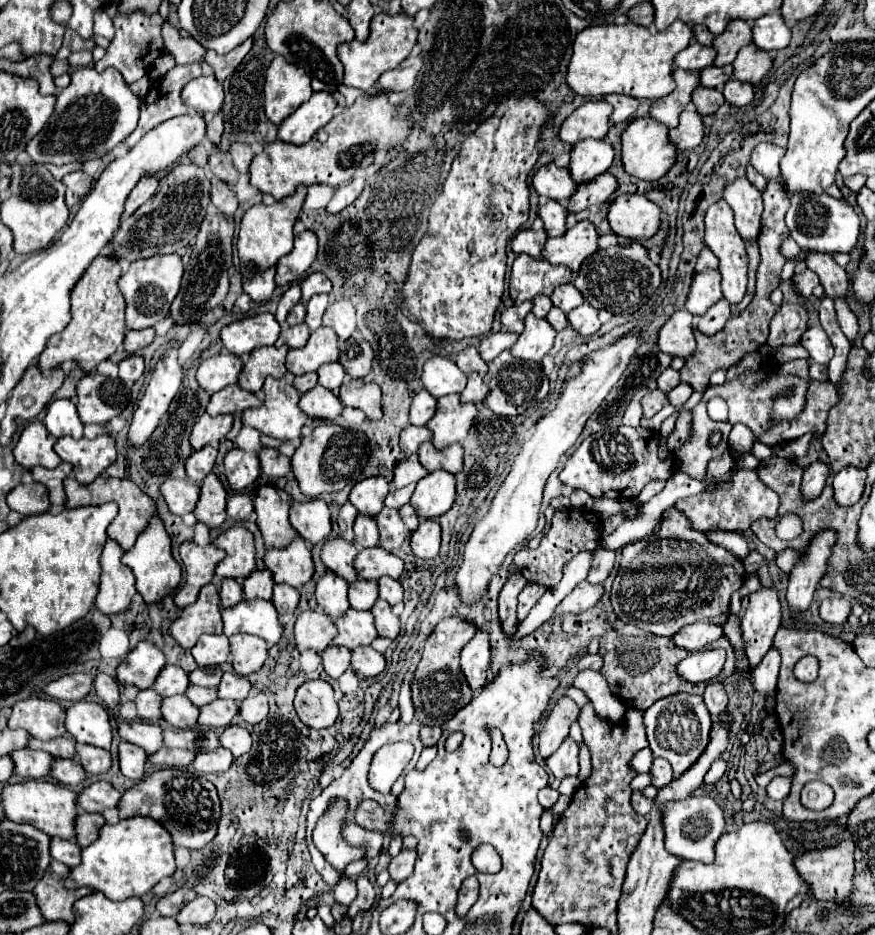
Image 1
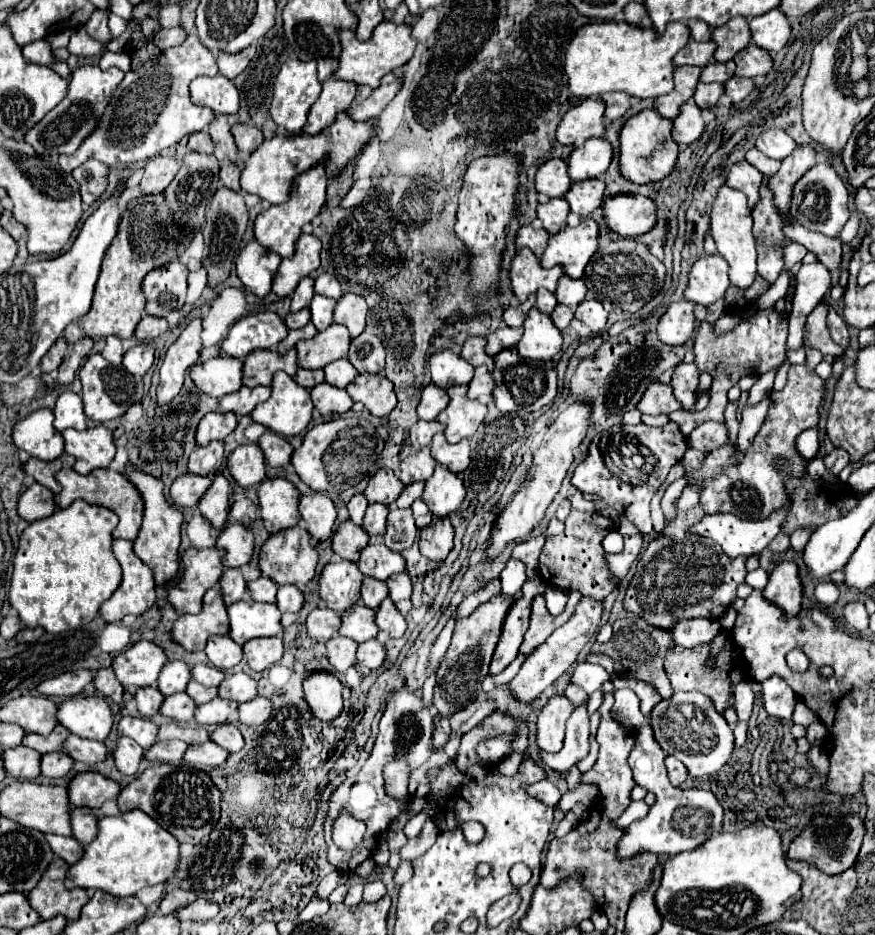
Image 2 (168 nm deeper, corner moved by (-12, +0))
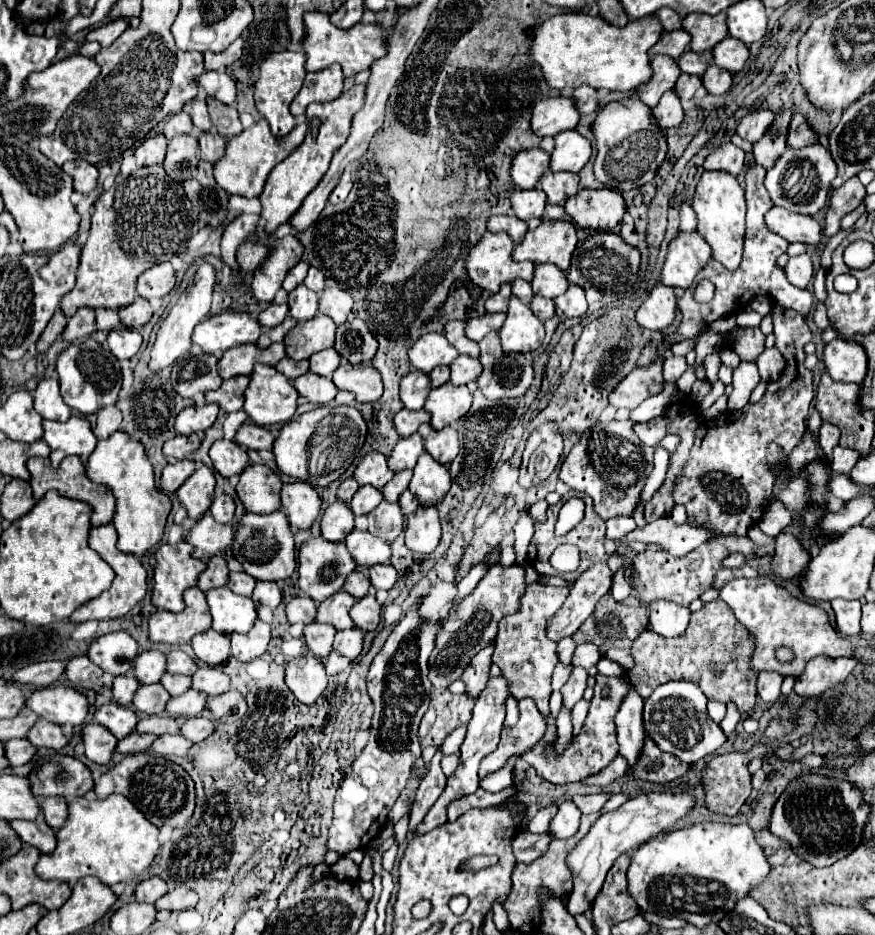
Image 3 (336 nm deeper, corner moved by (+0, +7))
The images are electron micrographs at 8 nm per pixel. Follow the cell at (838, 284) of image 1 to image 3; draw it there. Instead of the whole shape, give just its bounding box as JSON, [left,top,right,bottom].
[764,206,822,244]

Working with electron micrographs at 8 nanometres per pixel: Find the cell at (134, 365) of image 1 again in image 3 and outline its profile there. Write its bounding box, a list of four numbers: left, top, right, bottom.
[108,328,142,360]

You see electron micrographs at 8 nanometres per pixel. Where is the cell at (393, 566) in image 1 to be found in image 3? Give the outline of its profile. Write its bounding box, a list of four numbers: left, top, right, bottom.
[344,530,390,566]

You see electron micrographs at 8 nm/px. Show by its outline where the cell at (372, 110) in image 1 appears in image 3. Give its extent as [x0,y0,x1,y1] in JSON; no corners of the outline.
[214,120,306,198]

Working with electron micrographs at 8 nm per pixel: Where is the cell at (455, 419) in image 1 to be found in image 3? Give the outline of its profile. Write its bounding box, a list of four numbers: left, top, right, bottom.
[426,366,472,430]

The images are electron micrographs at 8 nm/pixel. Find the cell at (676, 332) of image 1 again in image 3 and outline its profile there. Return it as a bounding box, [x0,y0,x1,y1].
[636,284,676,330]

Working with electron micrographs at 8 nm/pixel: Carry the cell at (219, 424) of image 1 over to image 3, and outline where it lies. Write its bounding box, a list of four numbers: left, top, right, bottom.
[176,404,218,434]

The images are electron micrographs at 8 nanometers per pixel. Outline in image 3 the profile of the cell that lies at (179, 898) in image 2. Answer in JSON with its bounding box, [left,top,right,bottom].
[134,876,168,902]

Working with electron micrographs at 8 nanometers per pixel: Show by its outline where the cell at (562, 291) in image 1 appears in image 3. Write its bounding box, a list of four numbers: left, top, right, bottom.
[530,264,568,300]

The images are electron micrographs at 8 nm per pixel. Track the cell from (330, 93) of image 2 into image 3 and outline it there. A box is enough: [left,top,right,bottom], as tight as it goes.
[290,64,342,118]

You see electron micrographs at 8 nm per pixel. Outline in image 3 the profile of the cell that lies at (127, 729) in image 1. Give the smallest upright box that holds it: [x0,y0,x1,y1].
[94,702,138,740]

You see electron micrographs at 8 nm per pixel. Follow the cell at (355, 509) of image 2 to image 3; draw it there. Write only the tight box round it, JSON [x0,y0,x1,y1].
[338,478,358,502]

